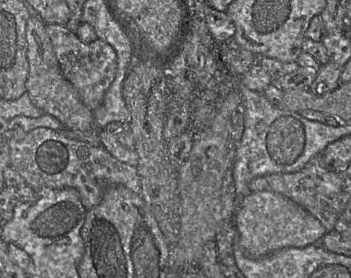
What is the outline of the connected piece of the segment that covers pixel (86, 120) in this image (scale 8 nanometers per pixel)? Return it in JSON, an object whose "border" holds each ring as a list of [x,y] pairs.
{"border":[[[32,17],[26,25],[27,59],[29,74],[26,81],[26,92],[31,102],[44,113],[57,118],[65,129],[89,131],[94,130],[93,110],[80,99],[73,85],[67,81],[60,69],[52,43],[46,33],[46,23],[41,18]]]}

